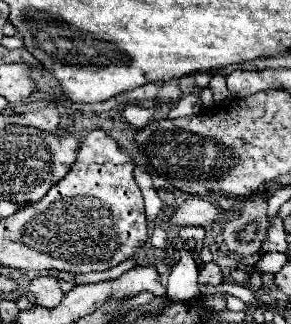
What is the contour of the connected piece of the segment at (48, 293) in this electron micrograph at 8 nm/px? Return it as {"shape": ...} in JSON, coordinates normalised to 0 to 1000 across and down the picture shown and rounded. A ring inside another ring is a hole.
{"shape":[[[182,852],[120,858],[100,877],[100,895],[120,914],[120,938],[134,938],[148,951],[189,951],[189,944],[203,944],[203,932],[216,920],[216,895],[203,883],[203,864]]]}

